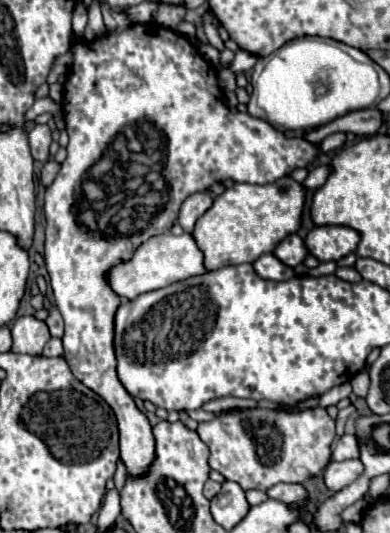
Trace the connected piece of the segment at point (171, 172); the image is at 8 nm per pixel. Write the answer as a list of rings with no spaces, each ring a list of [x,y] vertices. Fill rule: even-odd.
[[[134,24],[118,34],[104,34],[102,38],[96,38],[96,40],[78,40],[76,44],[72,44],[72,68],[70,68],[70,74],[68,74],[68,80],[64,84],[64,104],[62,104],[62,112],[64,112],[64,118],[66,118],[66,132],[70,136],[70,142],[68,142],[68,156],[56,176],[56,180],[52,182],[50,188],[46,188],[46,196],[44,196],[44,214],[46,214],[46,250],[44,250],[44,258],[46,258],[46,268],[48,268],[48,274],[50,274],[50,284],[52,284],[52,290],[54,290],[54,302],[66,322],[66,332],[64,332],[64,360],[68,362],[72,374],[82,382],[86,384],[90,390],[94,390],[98,396],[102,396],[108,406],[114,410],[116,414],[116,420],[118,420],[118,428],[120,428],[120,458],[126,466],[126,474],[130,478],[140,478],[140,476],[146,476],[152,462],[156,460],[156,444],[154,444],[154,434],[152,434],[152,426],[148,422],[148,418],[138,410],[138,406],[134,404],[132,396],[126,392],[126,388],[120,384],[118,376],[116,376],[116,356],[114,356],[114,312],[120,304],[120,296],[114,296],[114,292],[110,290],[110,286],[106,284],[106,268],[110,268],[110,264],[120,264],[122,260],[128,260],[134,252],[134,248],[142,242],[146,242],[150,236],[156,236],[156,234],[162,234],[166,230],[172,228],[172,224],[176,224],[176,218],[178,218],[178,208],[182,204],[182,200],[186,200],[186,196],[194,194],[194,192],[202,192],[202,190],[208,190],[214,182],[222,182],[222,180],[234,180],[234,182],[248,182],[248,184],[268,184],[268,182],[274,182],[282,176],[288,176],[292,170],[296,168],[306,168],[310,166],[316,156],[320,154],[318,146],[316,144],[310,144],[306,142],[304,138],[286,138],[280,130],[276,130],[270,122],[266,120],[260,120],[260,118],[252,118],[248,112],[240,114],[240,112],[232,112],[226,102],[224,102],[224,94],[218,86],[218,80],[216,80],[216,70],[210,68],[210,64],[202,58],[202,54],[178,32],[170,30],[170,28],[164,28],[160,24]],[[106,60],[118,60],[128,72],[120,72],[116,80],[110,80],[116,72],[116,68],[112,66],[106,66]]]

